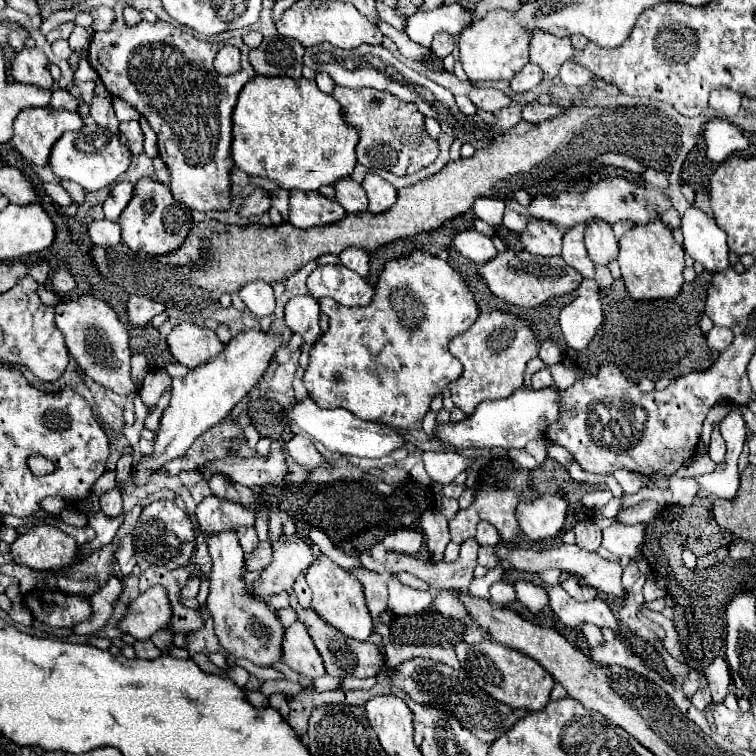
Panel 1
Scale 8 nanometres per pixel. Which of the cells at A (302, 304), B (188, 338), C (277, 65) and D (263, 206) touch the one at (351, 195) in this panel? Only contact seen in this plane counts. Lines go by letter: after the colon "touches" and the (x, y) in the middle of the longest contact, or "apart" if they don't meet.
A: apart
B: apart
C: apart
D: apart

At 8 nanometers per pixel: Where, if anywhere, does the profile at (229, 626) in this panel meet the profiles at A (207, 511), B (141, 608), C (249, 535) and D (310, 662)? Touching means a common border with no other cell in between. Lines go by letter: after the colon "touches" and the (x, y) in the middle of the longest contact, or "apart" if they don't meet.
A: touches (221, 531)
B: apart
C: touches (239, 542)
D: touches (280, 644)

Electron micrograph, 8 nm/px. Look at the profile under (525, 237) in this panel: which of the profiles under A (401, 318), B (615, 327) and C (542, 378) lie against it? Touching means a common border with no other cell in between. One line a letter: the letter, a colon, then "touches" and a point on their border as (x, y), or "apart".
A: apart
B: apart
C: apart

